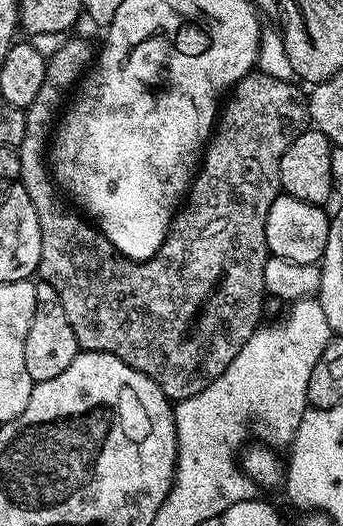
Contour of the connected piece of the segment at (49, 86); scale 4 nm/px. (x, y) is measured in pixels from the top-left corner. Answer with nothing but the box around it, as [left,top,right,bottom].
[17,38,310,400]

